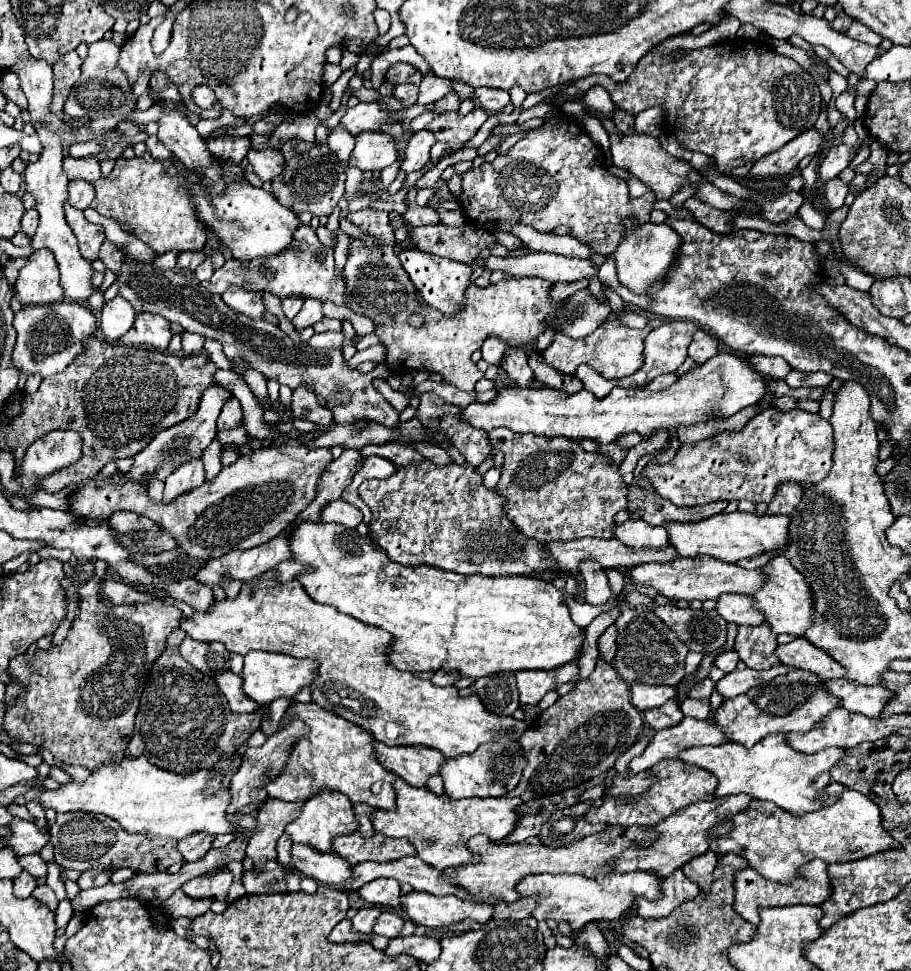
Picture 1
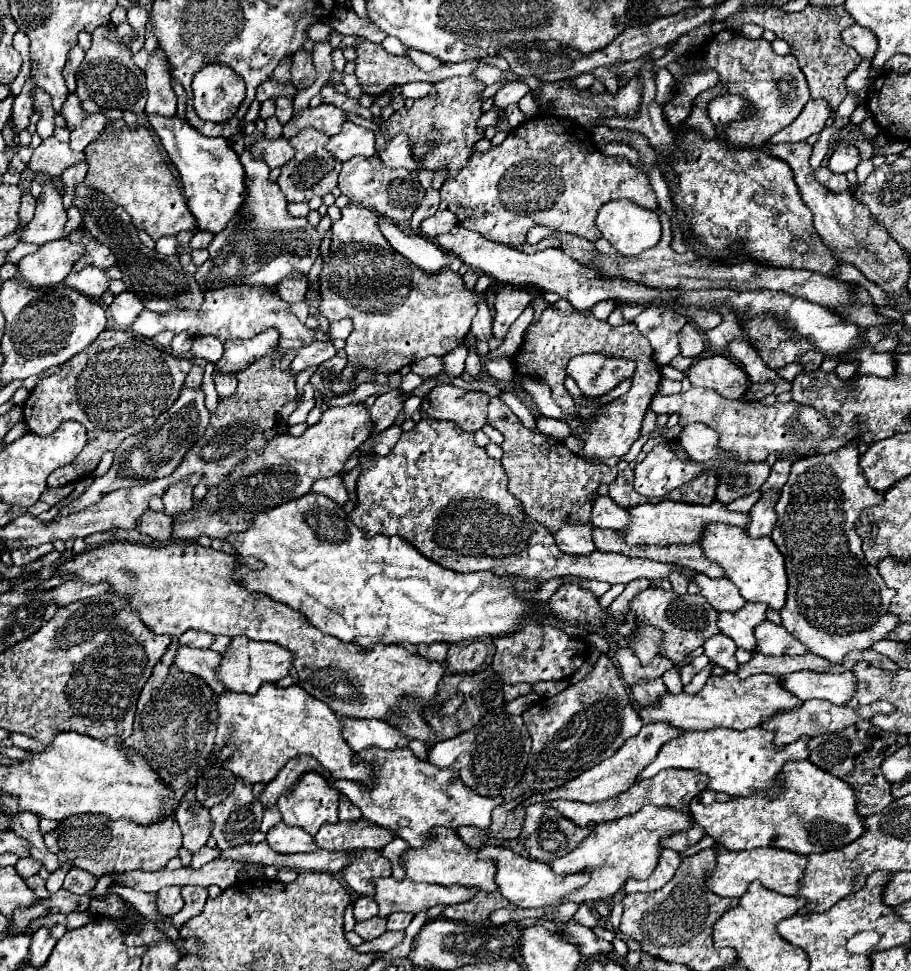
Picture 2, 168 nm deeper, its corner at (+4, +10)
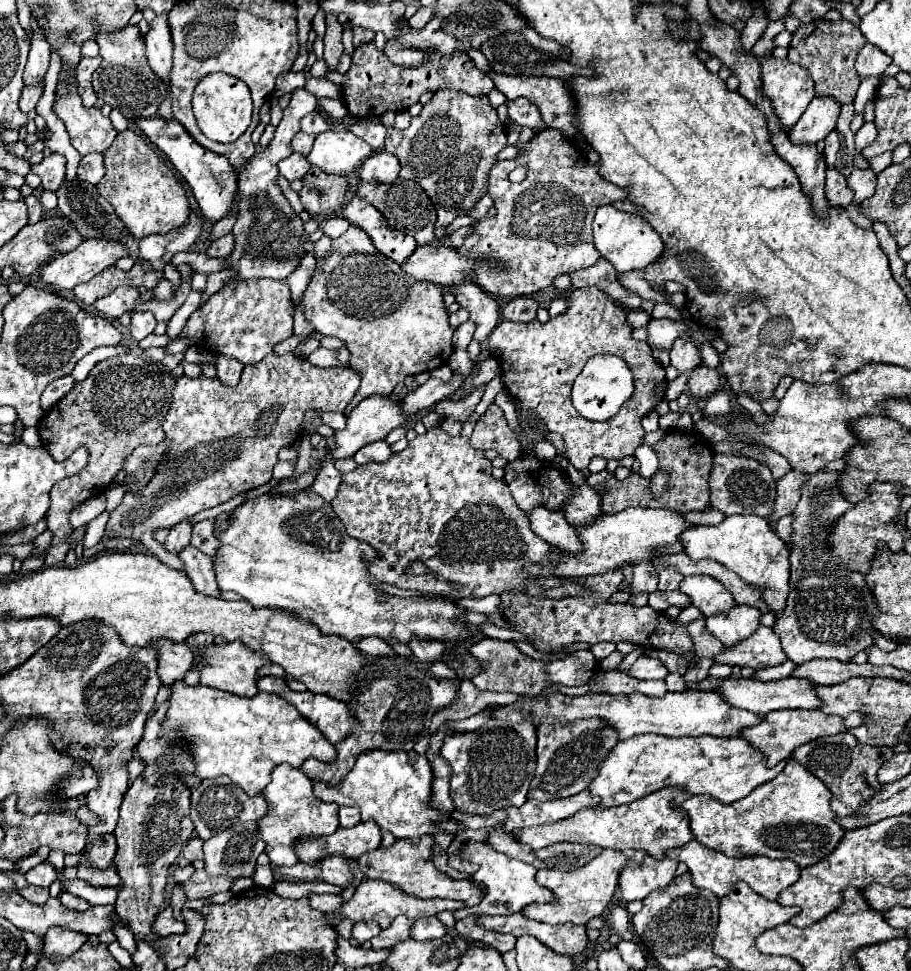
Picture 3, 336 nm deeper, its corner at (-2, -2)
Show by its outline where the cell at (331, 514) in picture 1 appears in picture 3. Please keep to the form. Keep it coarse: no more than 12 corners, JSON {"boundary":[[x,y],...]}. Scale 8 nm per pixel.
{"boundary":[[324,461],[312,491],[332,501],[342,473],[334,461]]}

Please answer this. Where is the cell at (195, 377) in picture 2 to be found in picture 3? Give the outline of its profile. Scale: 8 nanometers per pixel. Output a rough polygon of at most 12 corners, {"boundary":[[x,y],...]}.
{"boundary":[[270,353],[236,387],[178,377],[152,481],[106,535],[184,571],[154,531],[268,483],[350,365]]}

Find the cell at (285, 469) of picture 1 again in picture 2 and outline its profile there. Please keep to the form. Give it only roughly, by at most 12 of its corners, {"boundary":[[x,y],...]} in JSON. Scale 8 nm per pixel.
{"boundary":[[362,403],[250,451],[172,539],[224,541],[338,475],[368,439]]}

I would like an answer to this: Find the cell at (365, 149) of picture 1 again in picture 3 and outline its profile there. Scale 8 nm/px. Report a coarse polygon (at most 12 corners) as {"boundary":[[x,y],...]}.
{"boundary":[[352,131],[316,135],[308,161],[348,175],[372,155]]}

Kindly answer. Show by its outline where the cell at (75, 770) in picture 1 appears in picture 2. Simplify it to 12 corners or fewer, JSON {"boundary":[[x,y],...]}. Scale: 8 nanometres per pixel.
{"boundary":[[12,733],[10,739],[16,747],[30,751],[46,749],[40,741]]}

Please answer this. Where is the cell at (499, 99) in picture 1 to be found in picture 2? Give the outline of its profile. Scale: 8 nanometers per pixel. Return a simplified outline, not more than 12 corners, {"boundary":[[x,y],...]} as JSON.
{"boundary":[[524,81],[504,83],[494,105],[506,109],[518,103],[530,87]]}

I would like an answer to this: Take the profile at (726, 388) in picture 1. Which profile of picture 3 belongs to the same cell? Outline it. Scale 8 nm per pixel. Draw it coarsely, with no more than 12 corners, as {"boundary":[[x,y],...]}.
{"boundary":[[706,365],[688,377],[694,397],[708,397],[720,389],[720,375]]}

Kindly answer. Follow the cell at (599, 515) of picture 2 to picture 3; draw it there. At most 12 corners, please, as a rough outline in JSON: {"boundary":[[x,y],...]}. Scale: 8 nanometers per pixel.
{"boundary":[[572,485],[564,507],[570,525],[586,525],[602,511],[598,493]]}

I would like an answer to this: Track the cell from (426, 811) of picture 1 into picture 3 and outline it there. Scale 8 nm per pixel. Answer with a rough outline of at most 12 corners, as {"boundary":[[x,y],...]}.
{"boundary":[[372,749],[318,799],[360,807],[398,839],[438,833],[432,767],[416,751]]}

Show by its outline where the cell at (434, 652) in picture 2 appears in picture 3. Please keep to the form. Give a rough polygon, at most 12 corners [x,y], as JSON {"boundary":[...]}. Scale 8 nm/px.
{"boundary":[[408,641],[408,647],[422,663],[438,661],[446,645],[444,641]]}

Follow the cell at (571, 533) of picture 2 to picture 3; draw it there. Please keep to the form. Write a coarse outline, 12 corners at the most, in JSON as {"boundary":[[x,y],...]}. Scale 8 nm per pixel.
{"boundary":[[534,507],[530,529],[568,553],[582,549],[562,511]]}

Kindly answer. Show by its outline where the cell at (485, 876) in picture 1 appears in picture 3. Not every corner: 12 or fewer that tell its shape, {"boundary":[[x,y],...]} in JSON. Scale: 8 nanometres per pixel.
{"boundary":[[396,839],[358,857],[368,879],[412,897],[482,901],[478,883],[436,869],[434,839]]}

